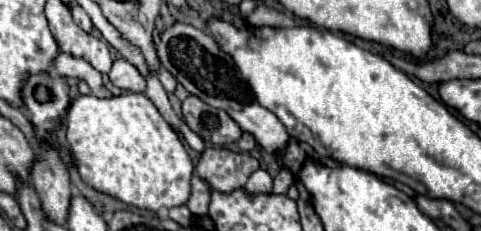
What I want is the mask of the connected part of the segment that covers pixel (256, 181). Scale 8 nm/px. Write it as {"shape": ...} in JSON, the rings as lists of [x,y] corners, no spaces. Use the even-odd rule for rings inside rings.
{"shape":[[[257,169],[257,171],[249,177],[245,189],[247,189],[249,193],[269,193],[269,191],[273,189],[273,179],[271,179],[271,175],[269,175],[265,169]]]}

